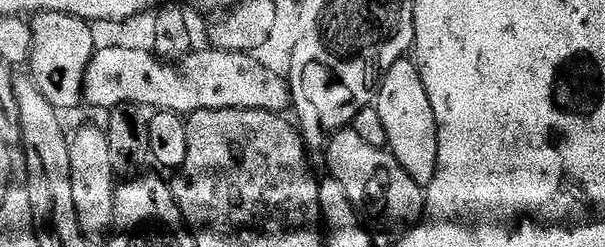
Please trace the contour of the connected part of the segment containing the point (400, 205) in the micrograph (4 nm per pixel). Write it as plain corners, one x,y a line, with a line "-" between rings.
345,128
331,135
326,147
328,171
342,184
348,203
361,219
377,222
382,229
407,231
417,225
426,214
426,190
416,183
398,164
387,149
379,150
366,139
360,138
356,128

